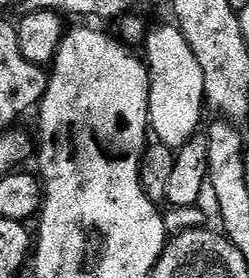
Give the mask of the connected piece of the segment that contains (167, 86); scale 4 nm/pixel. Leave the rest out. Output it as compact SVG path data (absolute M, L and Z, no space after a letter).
M178 26L155 27L146 32L145 42L141 51L145 56L145 66L147 77L151 82L149 89L149 127L154 138L169 148L178 149L184 147L186 143L200 130L199 121L205 112L205 81L201 77L201 65L197 65L197 57L193 57L193 49L189 49L189 41L179 31Z

